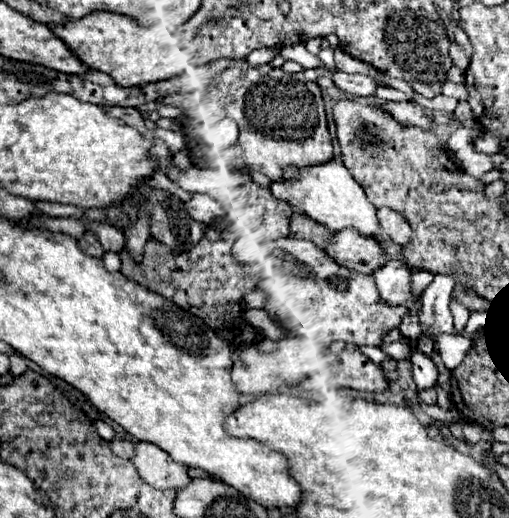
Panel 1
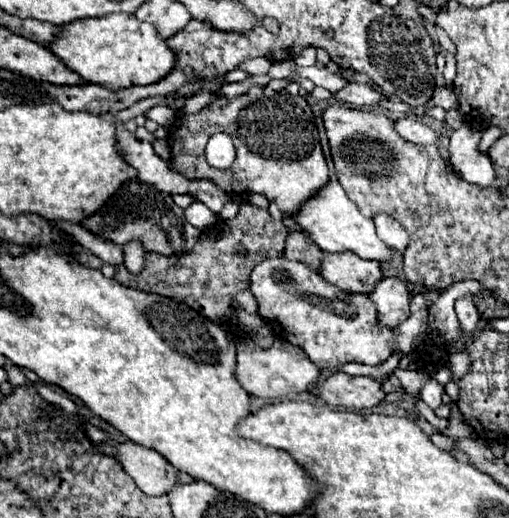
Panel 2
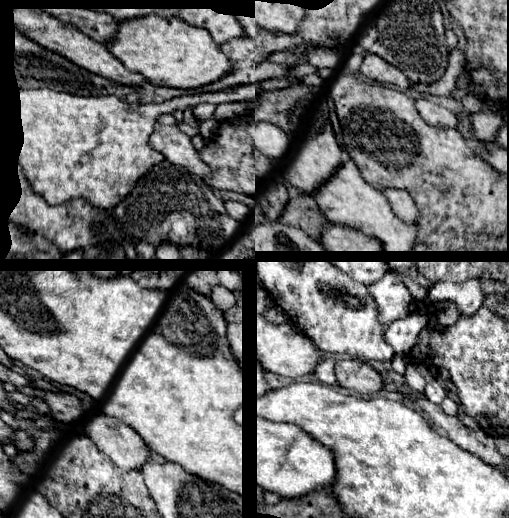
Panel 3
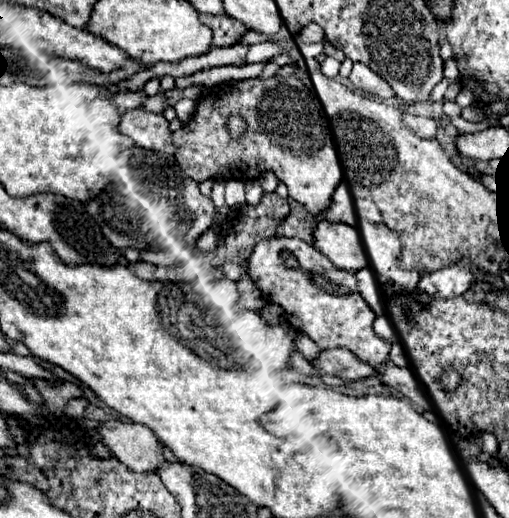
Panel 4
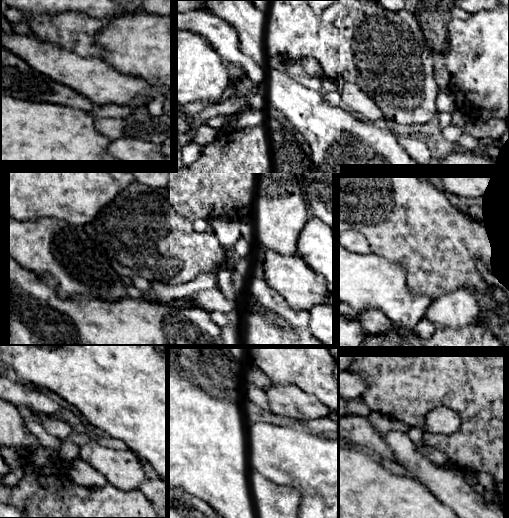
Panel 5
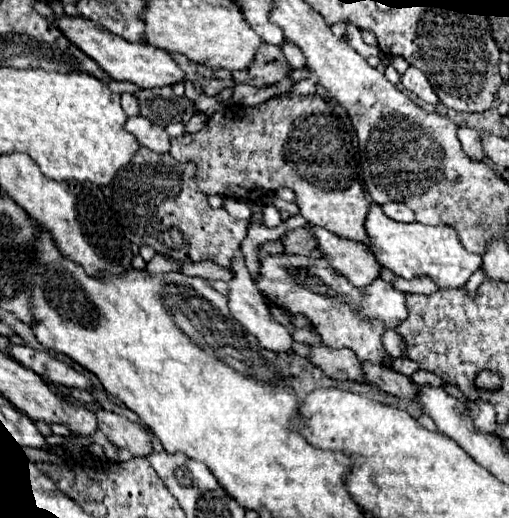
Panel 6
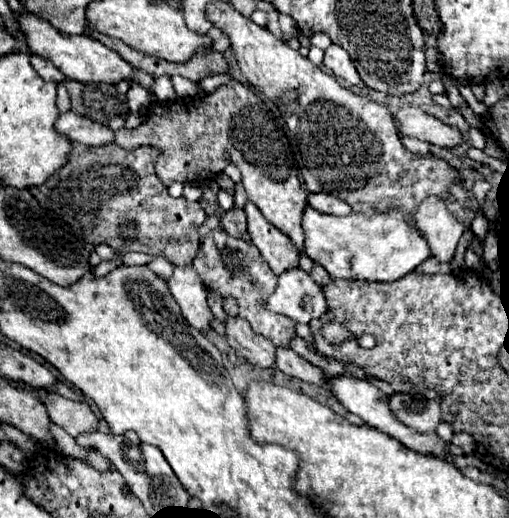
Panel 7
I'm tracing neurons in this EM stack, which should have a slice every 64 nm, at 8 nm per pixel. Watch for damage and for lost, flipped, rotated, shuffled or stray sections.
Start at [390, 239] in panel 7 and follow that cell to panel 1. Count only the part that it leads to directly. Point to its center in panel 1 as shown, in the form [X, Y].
[328, 193]

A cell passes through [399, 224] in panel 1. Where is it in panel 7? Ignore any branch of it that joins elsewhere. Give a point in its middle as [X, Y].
[323, 203]

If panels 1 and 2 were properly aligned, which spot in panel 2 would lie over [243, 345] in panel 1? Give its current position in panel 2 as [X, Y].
[244, 348]

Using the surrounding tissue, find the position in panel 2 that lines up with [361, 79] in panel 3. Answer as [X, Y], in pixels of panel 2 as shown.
[349, 100]

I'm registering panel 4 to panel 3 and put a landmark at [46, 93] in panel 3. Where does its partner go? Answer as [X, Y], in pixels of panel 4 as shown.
[18, 89]

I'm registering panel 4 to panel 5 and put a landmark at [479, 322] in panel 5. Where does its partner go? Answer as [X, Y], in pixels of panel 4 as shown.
[479, 284]

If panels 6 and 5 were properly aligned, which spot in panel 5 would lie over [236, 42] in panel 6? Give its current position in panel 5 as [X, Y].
[215, 74]

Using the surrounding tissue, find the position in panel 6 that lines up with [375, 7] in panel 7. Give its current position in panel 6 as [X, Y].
[455, 27]

